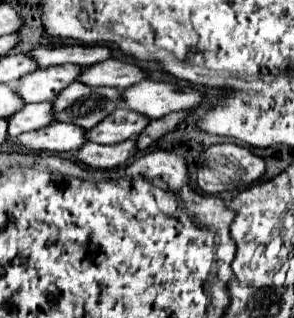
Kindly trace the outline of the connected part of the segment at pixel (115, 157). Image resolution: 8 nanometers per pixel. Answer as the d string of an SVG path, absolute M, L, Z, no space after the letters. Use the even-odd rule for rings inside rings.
M128 139L116 145L94 145L86 143L82 149L76 151L76 159L90 165L90 167L102 167L112 169L118 165L124 165L130 157L136 155L136 139Z

